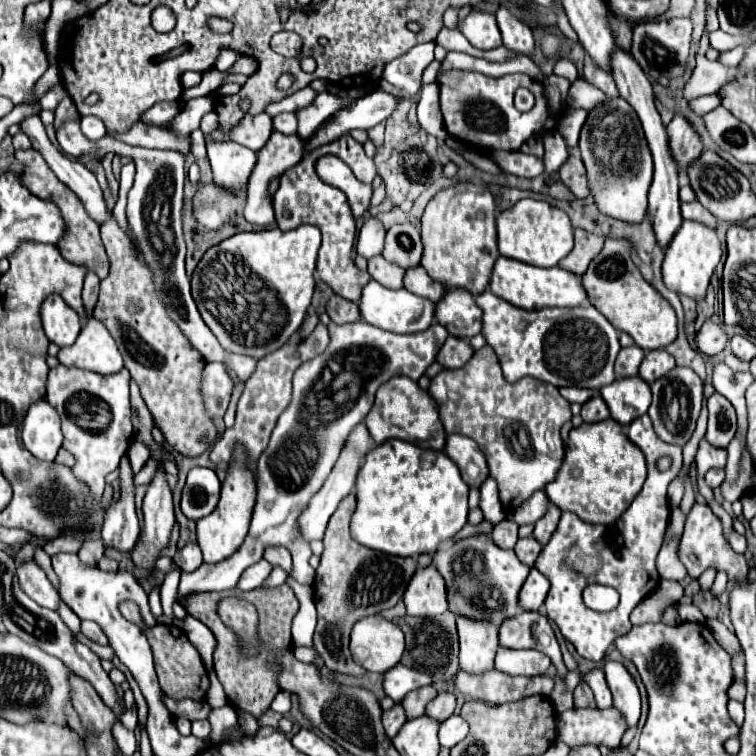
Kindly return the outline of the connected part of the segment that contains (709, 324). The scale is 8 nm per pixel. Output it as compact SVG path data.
M706 319L702 329L696 333L696 345L704 355L718 355L726 349L728 335L714 319Z

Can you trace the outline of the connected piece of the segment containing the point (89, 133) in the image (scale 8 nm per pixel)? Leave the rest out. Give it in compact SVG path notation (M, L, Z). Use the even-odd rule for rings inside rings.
M82 117L80 121L80 129L84 131L84 137L86 139L102 139L106 135L106 129L104 129L104 123L100 119L94 119L94 117Z

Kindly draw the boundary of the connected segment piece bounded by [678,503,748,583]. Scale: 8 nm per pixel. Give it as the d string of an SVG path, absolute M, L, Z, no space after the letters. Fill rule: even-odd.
M694 503L694 507L690 509L690 513L686 517L680 549L678 549L678 559L684 563L684 567L688 569L688 575L692 579L698 579L710 567L714 567L716 571L724 571L728 575L728 579L736 581L736 583L748 579L746 557L732 551L732 547L726 543L722 523L706 503Z

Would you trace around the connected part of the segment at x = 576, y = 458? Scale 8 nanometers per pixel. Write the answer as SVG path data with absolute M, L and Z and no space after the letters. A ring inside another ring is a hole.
M614 419L582 423L568 433L566 453L556 479L544 487L548 499L560 509L576 513L582 521L612 525L640 493L646 479L646 459L642 451L624 435Z

